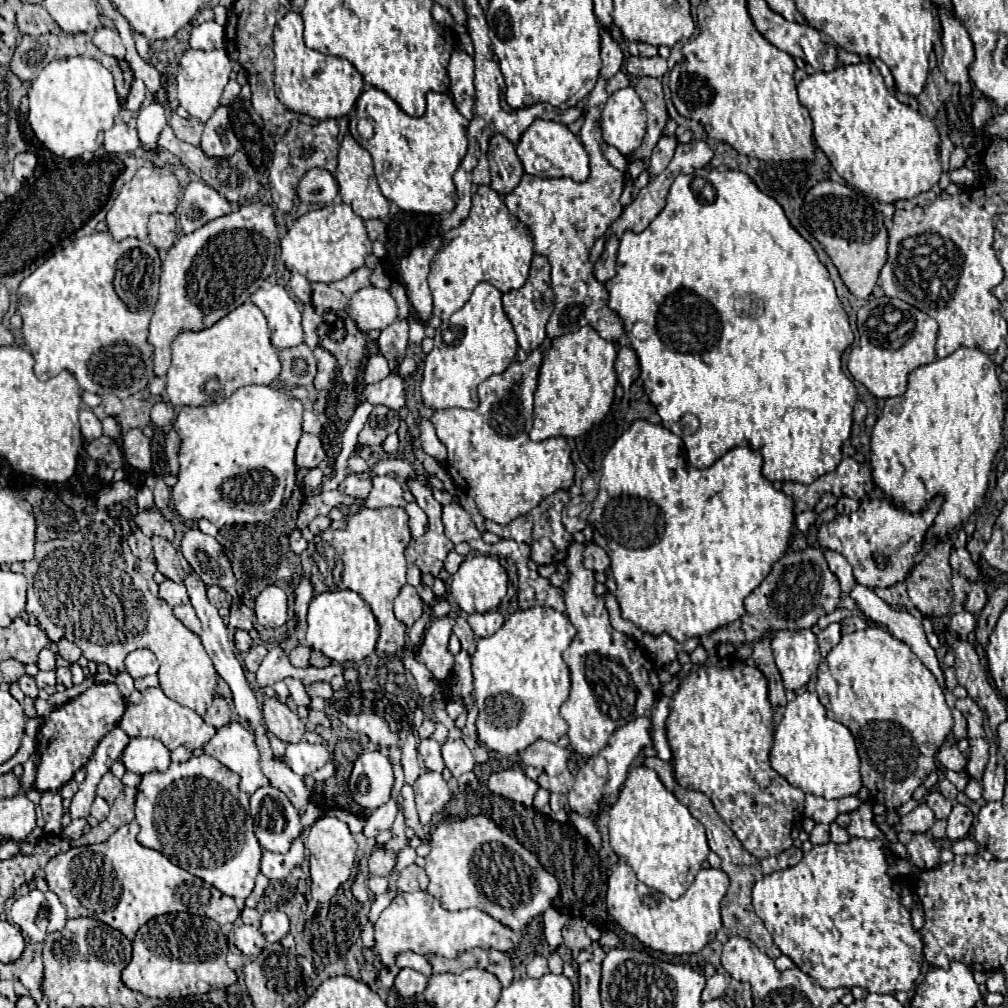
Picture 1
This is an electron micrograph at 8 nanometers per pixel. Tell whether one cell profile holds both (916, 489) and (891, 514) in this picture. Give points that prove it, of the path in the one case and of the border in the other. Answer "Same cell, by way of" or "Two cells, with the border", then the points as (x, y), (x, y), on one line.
Two cells, with the border (882, 495), (891, 497), (894, 504), (910, 512), (919, 512), (934, 496), (943, 496)

